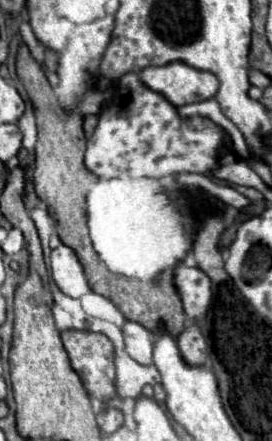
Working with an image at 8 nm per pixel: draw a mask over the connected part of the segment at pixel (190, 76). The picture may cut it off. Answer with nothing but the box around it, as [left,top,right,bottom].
[140,61,218,107]

